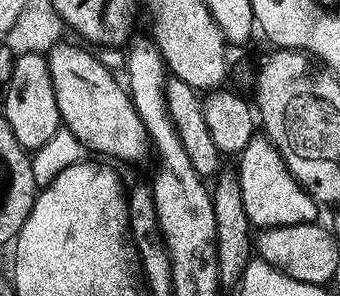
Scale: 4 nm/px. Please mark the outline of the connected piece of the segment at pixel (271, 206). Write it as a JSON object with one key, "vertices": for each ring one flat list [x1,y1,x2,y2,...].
{"vertices":[[254,134,253,139,239,154,239,160,241,164,236,164,235,170,242,189,243,209,246,210,249,222,254,228,312,223,318,218,317,200,312,199,301,188,299,181,295,181,295,177,287,169,285,158,264,134]]}

